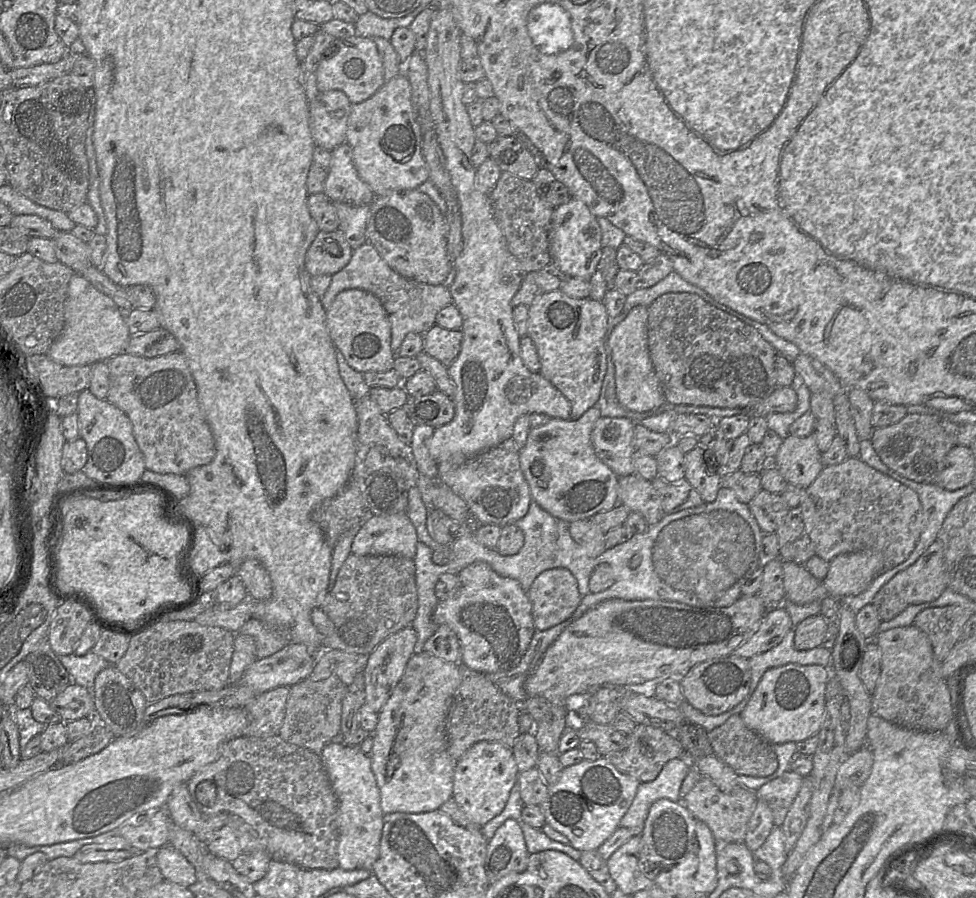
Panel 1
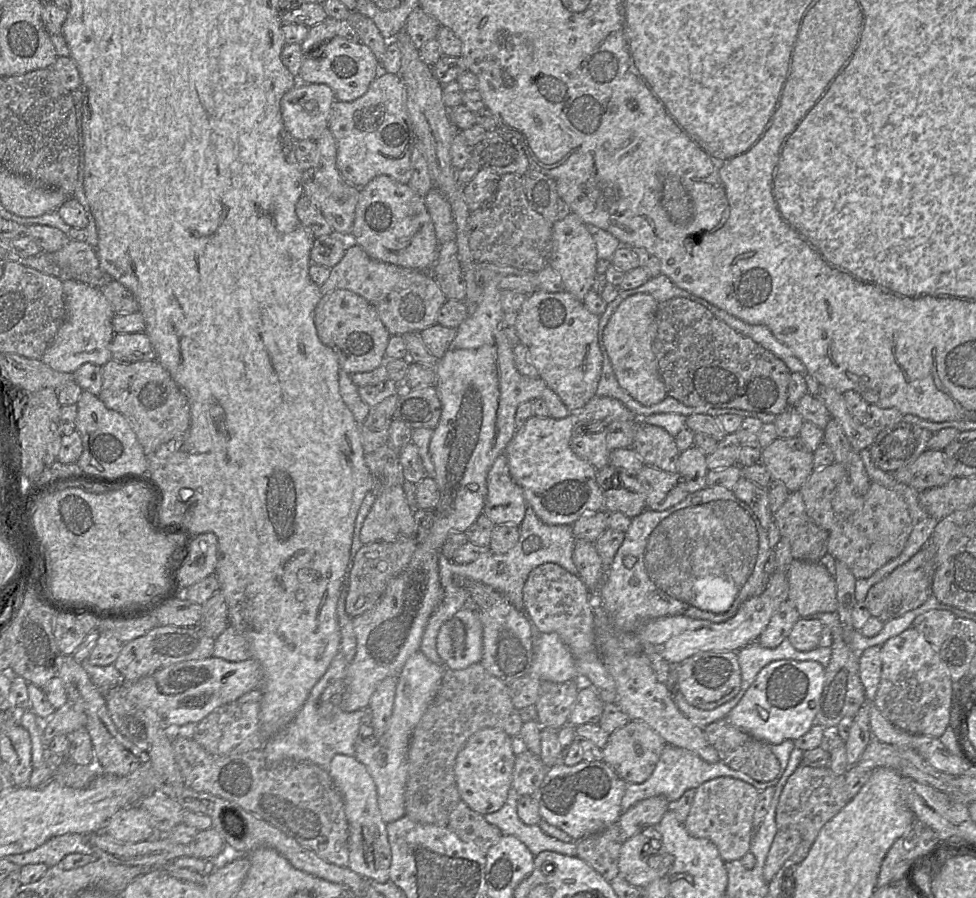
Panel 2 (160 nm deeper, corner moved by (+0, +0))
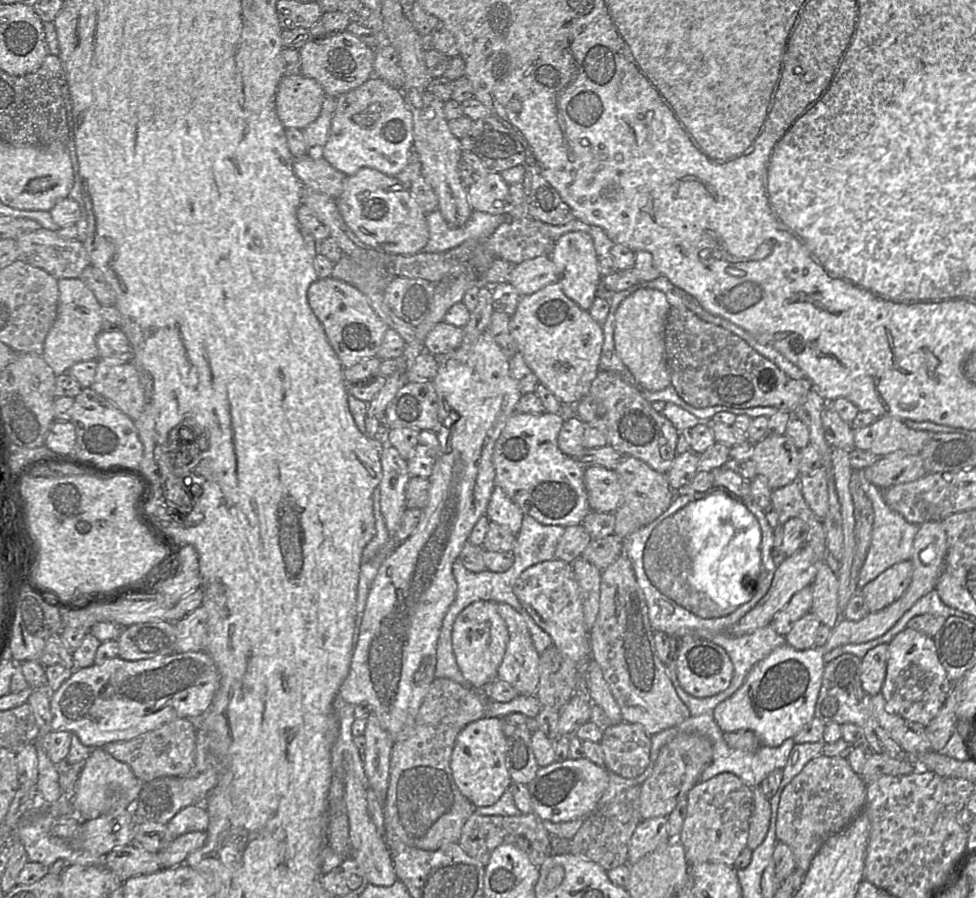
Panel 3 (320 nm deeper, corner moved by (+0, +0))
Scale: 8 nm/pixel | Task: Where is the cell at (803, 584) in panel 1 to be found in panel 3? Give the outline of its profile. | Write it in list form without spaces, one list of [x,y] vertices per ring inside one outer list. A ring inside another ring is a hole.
[[[817,562],[817,573],[811,584],[813,603],[811,612],[830,629],[840,621],[838,607],[838,576],[824,562]]]

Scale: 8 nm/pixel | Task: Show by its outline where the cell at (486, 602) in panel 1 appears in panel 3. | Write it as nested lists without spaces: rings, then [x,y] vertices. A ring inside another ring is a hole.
[[[530,633],[510,634],[497,678],[511,684],[519,695],[535,695],[540,678],[540,654]]]

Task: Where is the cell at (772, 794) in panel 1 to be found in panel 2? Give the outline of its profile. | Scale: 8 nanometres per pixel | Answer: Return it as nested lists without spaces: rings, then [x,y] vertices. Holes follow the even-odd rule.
[[[799,765],[787,779],[776,808],[775,821],[778,830],[796,828],[801,840],[814,842],[819,831],[848,802],[847,785],[844,775],[836,775],[829,766],[810,767]]]

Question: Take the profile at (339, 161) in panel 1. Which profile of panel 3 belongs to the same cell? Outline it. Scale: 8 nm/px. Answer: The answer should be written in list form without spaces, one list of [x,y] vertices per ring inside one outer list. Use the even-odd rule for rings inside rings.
[[[326,96],[319,116],[302,129],[307,155],[312,159],[323,158],[323,150],[330,134],[331,121],[336,108],[336,99]]]

